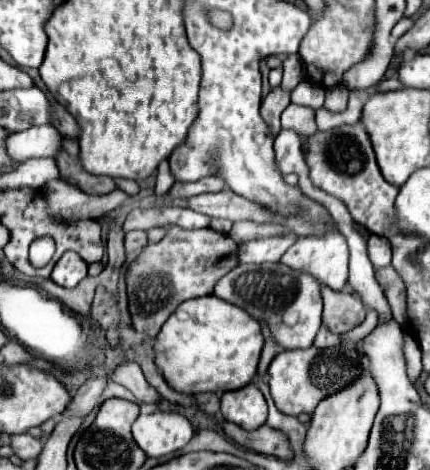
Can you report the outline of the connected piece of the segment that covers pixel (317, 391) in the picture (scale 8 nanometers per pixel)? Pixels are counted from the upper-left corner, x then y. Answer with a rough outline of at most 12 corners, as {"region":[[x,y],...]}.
{"region":[[347,344],[279,352],[267,372],[275,406],[311,414],[347,388],[363,354]]}

